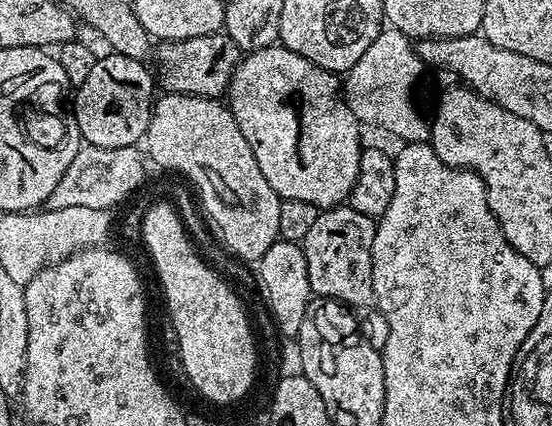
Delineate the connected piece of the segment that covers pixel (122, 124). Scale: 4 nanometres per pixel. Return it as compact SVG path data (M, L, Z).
M107 52L96 57L85 84L74 91L73 113L80 139L97 148L138 147L146 139L157 82L144 63L129 56Z

